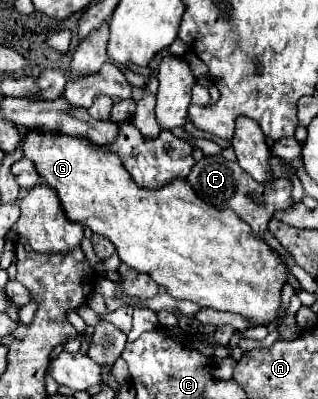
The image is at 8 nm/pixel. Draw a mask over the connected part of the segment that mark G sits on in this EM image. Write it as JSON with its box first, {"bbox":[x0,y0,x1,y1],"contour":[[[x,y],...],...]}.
{"bbox":[21,131,287,325],"contour":[[[27,131],[27,135],[23,135],[21,147],[23,147],[23,151],[25,151],[25,157],[35,163],[35,169],[37,169],[39,177],[45,181],[45,185],[49,185],[49,187],[57,193],[57,197],[59,197],[59,201],[61,201],[61,207],[63,207],[63,211],[65,211],[65,217],[67,217],[69,221],[75,221],[75,223],[81,223],[81,225],[89,227],[89,229],[91,229],[93,233],[97,233],[97,235],[107,237],[107,239],[115,245],[115,249],[117,249],[117,253],[119,253],[119,259],[121,259],[123,263],[127,263],[127,265],[133,267],[135,271],[149,273],[149,275],[153,277],[153,281],[159,283],[161,287],[165,287],[171,297],[175,297],[175,299],[189,299],[189,301],[193,301],[193,303],[197,303],[197,305],[201,305],[201,307],[211,307],[211,309],[217,309],[217,311],[239,313],[239,315],[251,319],[251,325],[267,325],[271,319],[277,317],[277,309],[279,309],[279,303],[281,303],[281,287],[283,287],[283,283],[285,283],[285,279],[287,279],[285,273],[283,273],[283,265],[277,261],[277,257],[271,253],[271,247],[267,247],[267,243],[265,243],[263,239],[255,239],[255,237],[251,235],[251,229],[249,229],[247,223],[243,223],[233,211],[219,211],[219,209],[207,205],[205,201],[201,201],[185,179],[173,179],[171,183],[167,183],[167,185],[163,185],[163,187],[159,187],[159,189],[155,189],[155,191],[145,189],[145,187],[139,187],[139,185],[127,175],[127,169],[123,167],[121,159],[119,159],[113,151],[107,151],[105,145],[93,145],[93,143],[89,143],[89,141],[83,139],[83,137],[67,137],[67,135],[63,135],[63,133],[49,133],[49,131],[47,131],[47,133],[39,135],[39,131]]]}

